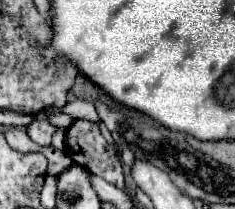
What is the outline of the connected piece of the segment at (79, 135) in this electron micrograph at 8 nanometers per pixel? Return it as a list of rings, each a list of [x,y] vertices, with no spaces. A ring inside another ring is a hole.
[[[76,119],[66,131],[66,153],[74,163],[86,167],[90,173],[100,175],[108,183],[126,191],[122,163],[112,145],[106,143],[96,123],[86,119]]]

